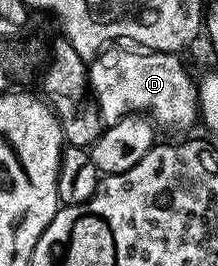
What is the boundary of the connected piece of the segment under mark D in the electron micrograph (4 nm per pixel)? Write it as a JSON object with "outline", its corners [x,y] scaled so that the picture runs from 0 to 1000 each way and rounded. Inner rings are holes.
{"outline":[[[546,180],[477,184],[408,233],[408,338],[454,414],[454,440],[477,462],[532,459],[606,421],[683,421],[697,462],[729,481],[752,474],[766,489],[858,489],[890,459],[917,455],[913,331],[899,297],[876,297],[876,278],[858,267],[853,241],[821,222],[835,214],[817,199],[688,180],[528,184]]]}

